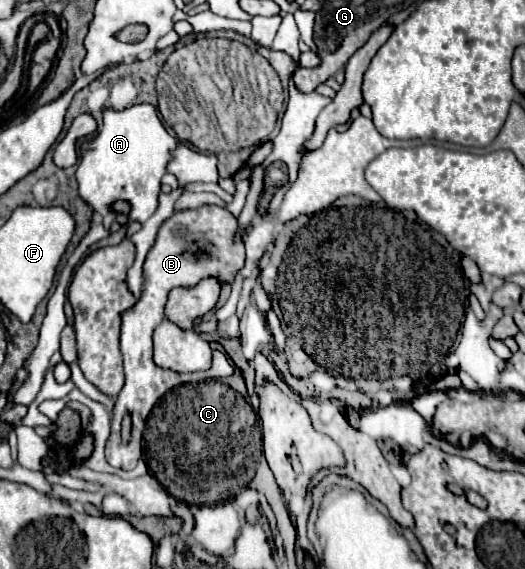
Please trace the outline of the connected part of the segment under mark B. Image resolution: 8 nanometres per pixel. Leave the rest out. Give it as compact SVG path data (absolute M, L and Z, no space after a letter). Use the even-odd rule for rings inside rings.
M203 205L197 209L187 209L175 213L169 221L165 221L157 233L157 239L147 253L143 263L143 291L133 307L123 313L121 323L121 355L125 363L125 385L117 395L113 407L113 427L105 445L105 457L109 465L119 469L133 469L141 457L141 435L146 427L147 419L153 405L173 387L189 383L189 373L167 371L153 361L153 329L163 321L163 309L167 303L169 292L175 287L193 287L201 279L213 277L219 285L233 285L235 275L245 265L245 245L239 237L237 219L225 209L217 205ZM211 213L211 217L205 217ZM193 245L209 245L209 253L195 255L191 251ZM125 411L133 417L133 437L127 445L121 443L121 419Z

